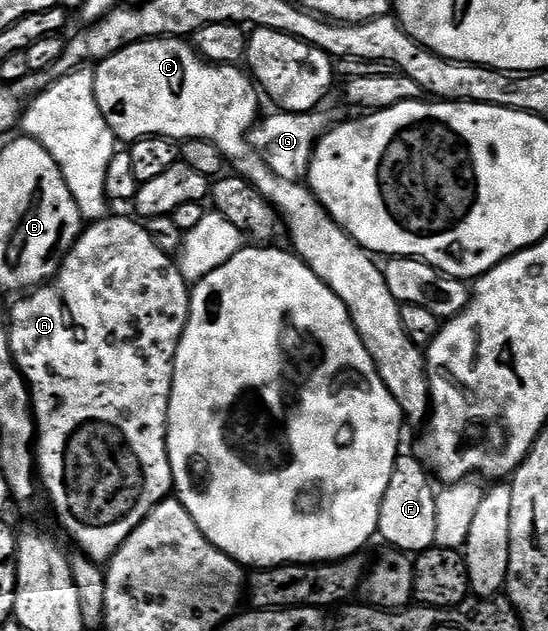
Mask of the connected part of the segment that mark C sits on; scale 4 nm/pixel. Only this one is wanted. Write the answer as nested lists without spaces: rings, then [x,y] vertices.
[[[143,39],[139,43],[129,45],[113,57],[102,59],[94,68],[95,96],[97,109],[101,109],[101,117],[113,129],[116,140],[125,141],[130,145],[139,139],[160,135],[166,139],[186,141],[188,139],[204,139],[217,149],[221,149],[224,160],[233,166],[234,174],[247,179],[265,197],[281,216],[285,235],[291,238],[290,246],[294,254],[333,293],[337,293],[339,300],[347,306],[351,313],[351,320],[365,345],[369,349],[369,357],[373,357],[373,365],[385,381],[385,389],[393,393],[393,401],[401,405],[403,418],[408,424],[426,424],[431,413],[431,390],[427,380],[427,364],[424,352],[413,341],[409,341],[409,333],[405,333],[405,325],[401,325],[401,305],[389,293],[389,285],[385,285],[383,268],[373,258],[372,252],[367,251],[358,241],[347,232],[333,217],[319,204],[319,198],[311,192],[310,186],[302,182],[294,183],[279,179],[277,173],[263,160],[263,156],[254,150],[250,141],[251,128],[260,118],[259,99],[261,92],[254,79],[242,66],[222,67],[216,63],[208,63],[199,56],[198,51],[187,39]]]

